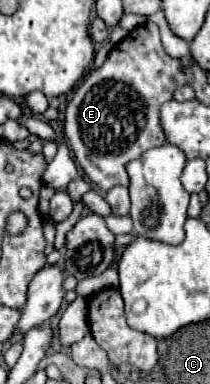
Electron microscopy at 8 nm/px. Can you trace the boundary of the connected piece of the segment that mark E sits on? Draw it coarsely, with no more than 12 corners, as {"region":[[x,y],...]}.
{"region":[[141,24],[73,92],[63,132],[93,186],[165,142],[191,82]]}

